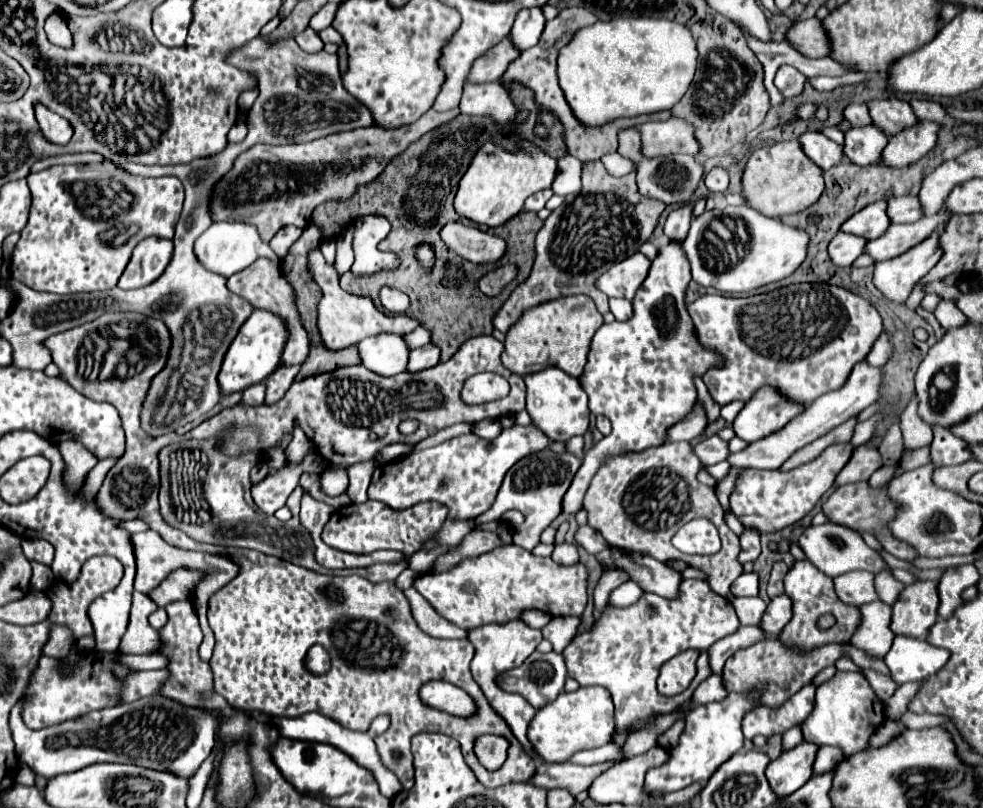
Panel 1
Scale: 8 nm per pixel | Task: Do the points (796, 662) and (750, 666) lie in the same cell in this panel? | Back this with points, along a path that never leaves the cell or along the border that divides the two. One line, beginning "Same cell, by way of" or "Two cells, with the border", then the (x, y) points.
Same cell, by way of (754, 670)

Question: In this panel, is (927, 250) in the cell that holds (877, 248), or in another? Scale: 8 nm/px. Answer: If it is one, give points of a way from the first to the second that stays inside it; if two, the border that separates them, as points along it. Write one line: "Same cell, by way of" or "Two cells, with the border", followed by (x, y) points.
Two cells, with the border (875, 262), (895, 259), (912, 249), (912, 247), (918, 246), (924, 239), (930, 238), (930, 235), (933, 235), (937, 230), (942, 229)

